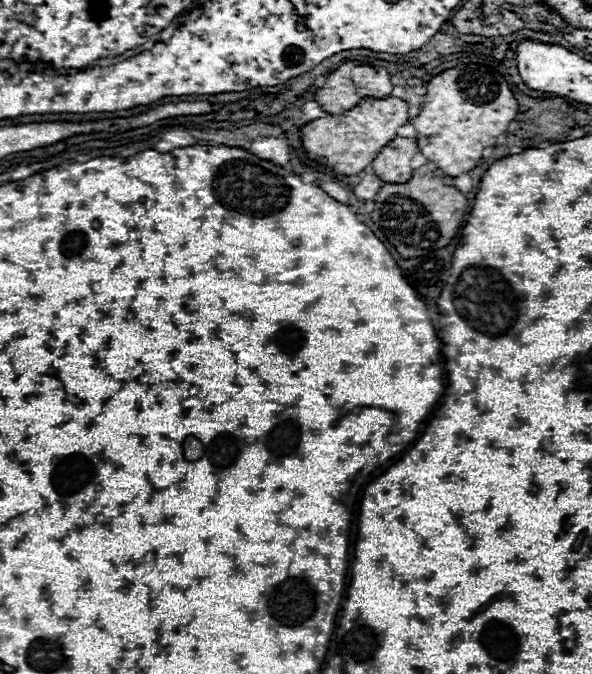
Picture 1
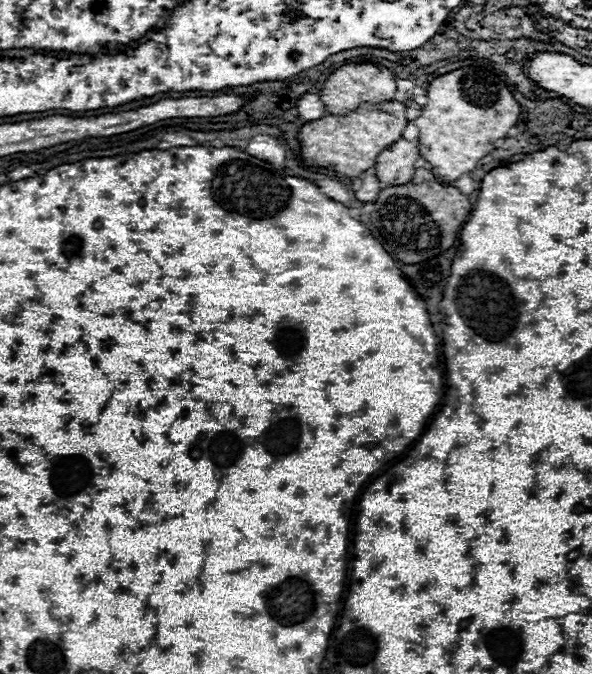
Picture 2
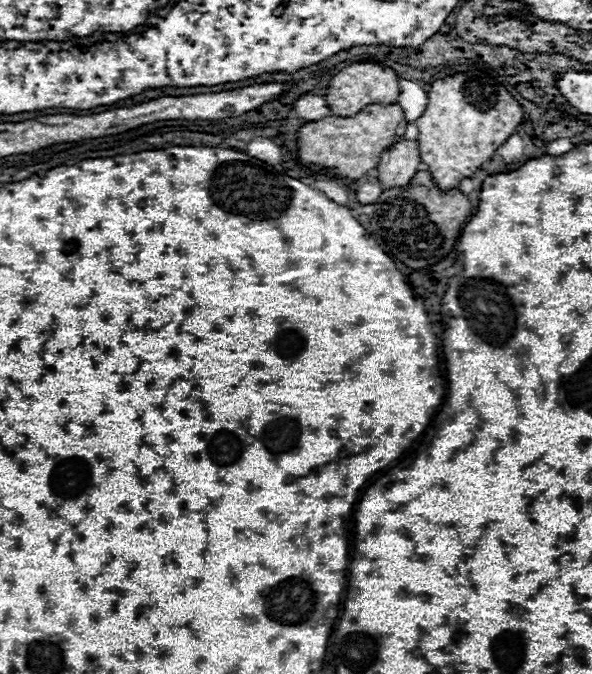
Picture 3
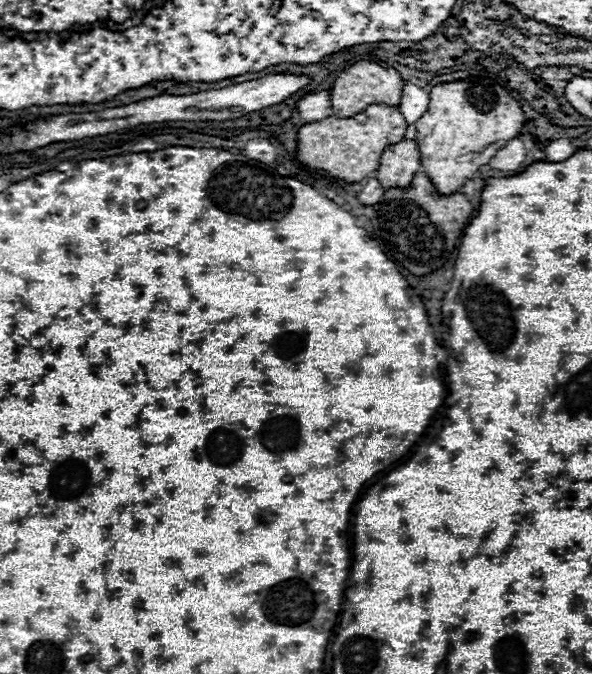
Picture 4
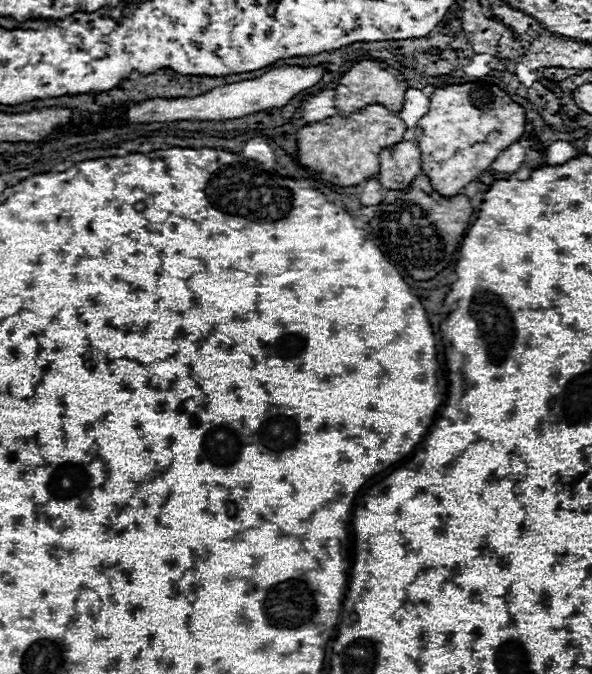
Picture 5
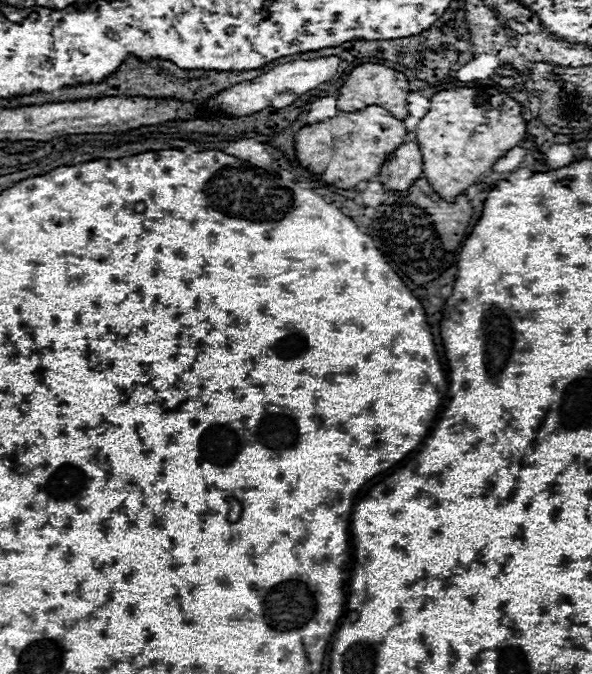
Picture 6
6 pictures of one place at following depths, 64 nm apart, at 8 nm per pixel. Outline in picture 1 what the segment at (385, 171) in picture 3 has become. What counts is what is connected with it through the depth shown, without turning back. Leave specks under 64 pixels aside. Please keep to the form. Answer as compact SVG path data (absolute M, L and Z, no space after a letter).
M394 138L386 144L380 154L374 158L372 168L382 182L406 182L412 178L410 160L418 152L418 144L414 138Z

